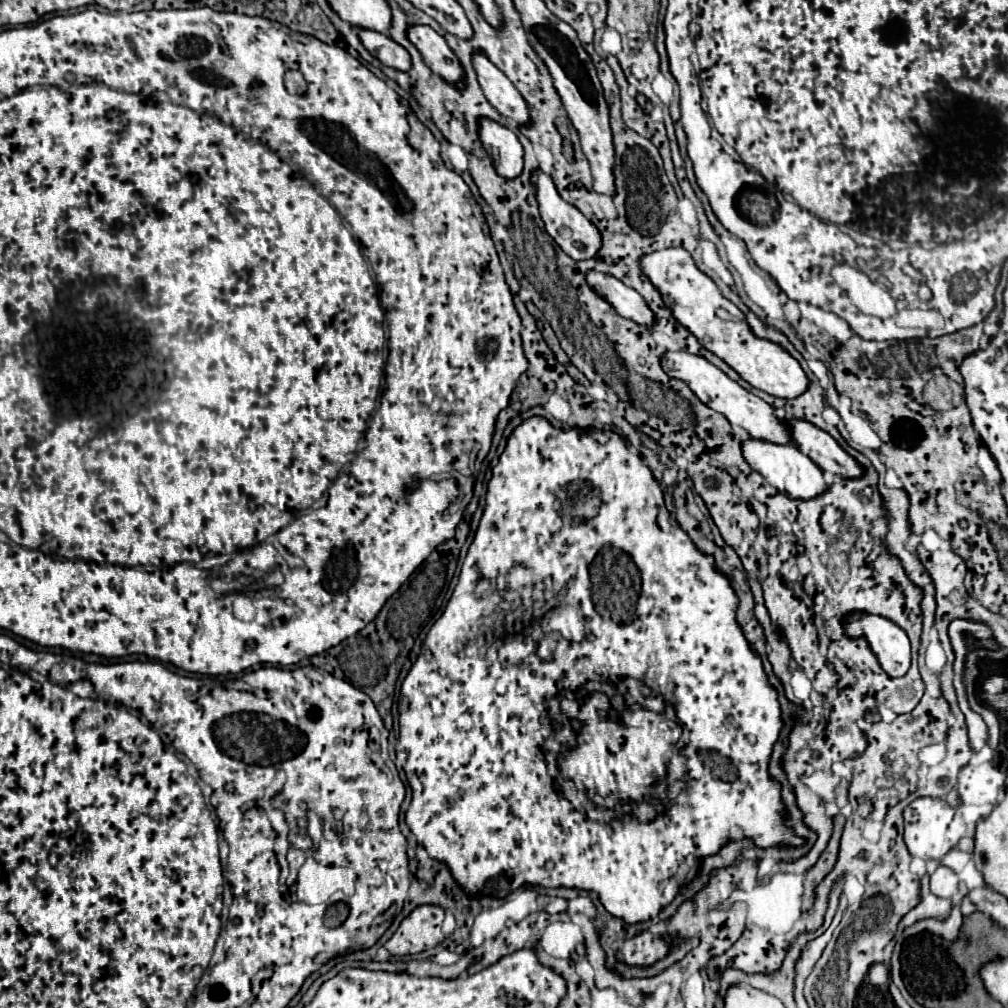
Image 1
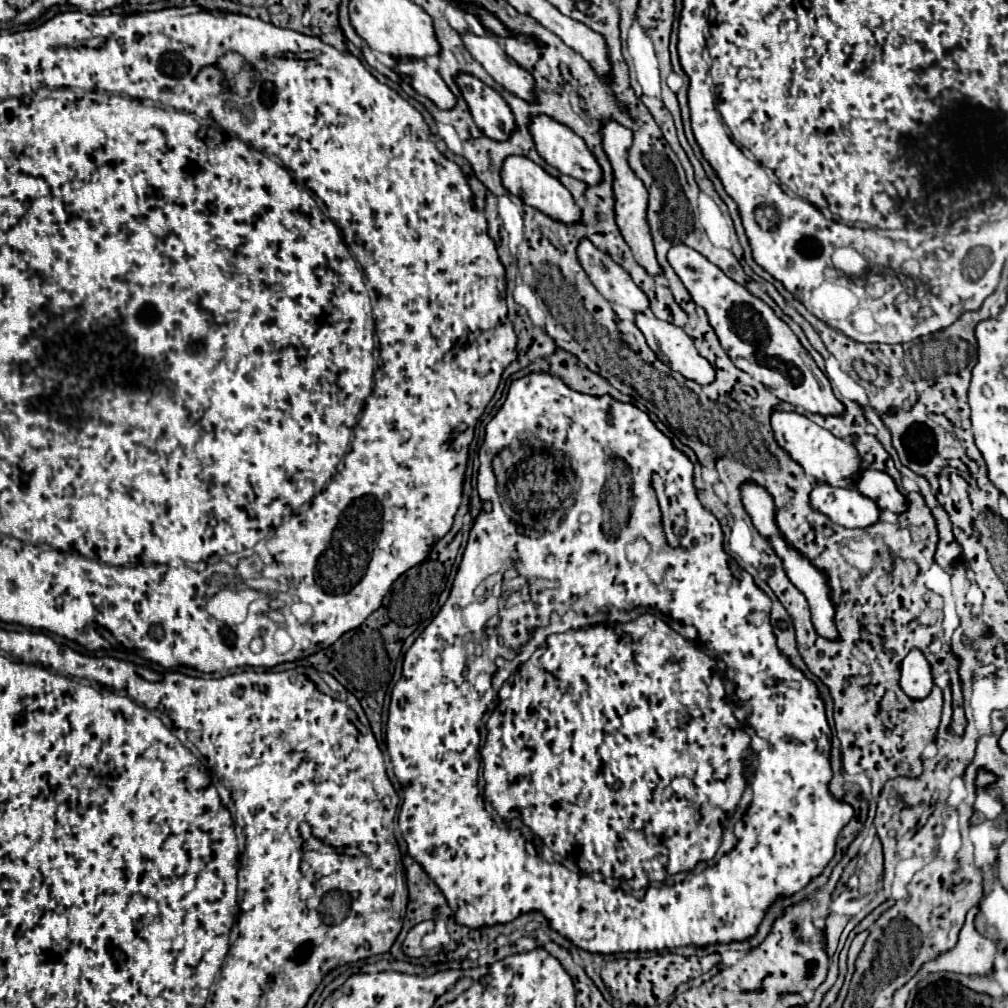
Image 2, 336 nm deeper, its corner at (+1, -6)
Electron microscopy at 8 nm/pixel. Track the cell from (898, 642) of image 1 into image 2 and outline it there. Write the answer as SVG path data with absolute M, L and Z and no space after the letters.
M920 650L908 652L900 666L900 688L914 700L926 698L930 694L934 680L930 672L930 664L926 662Z

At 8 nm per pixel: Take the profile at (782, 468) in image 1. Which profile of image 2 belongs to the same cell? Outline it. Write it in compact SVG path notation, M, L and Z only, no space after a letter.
M816 482L810 492L812 510L828 516L832 522L854 528L870 526L878 520L880 508L874 500L862 496L854 488L836 488L824 482Z

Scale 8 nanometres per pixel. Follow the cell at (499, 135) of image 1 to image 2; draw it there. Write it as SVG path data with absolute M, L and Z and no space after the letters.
M516 154L508 156L508 158L504 160L504 164L502 164L500 176L502 176L504 188L506 188L510 194L522 198L528 206L538 208L538 210L544 212L546 216L556 218L556 220L566 222L566 224L572 224L572 222L580 220L580 208L574 204L572 194L560 184L558 178L550 176L548 172L544 172L538 164L534 164L534 162L528 160L526 156L516 156Z

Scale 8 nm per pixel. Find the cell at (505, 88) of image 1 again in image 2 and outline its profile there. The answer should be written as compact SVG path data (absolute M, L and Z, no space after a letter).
M538 114L538 116L532 116L530 118L530 124L528 124L528 130L530 130L530 136L536 144L536 150L538 154L554 168L558 168L562 174L568 174L568 176L574 176L582 182L586 182L588 186L594 186L602 180L602 170L596 162L596 158L592 156L592 152L586 148L584 140L580 136L576 136L568 126L552 120L550 116L544 116L544 114Z

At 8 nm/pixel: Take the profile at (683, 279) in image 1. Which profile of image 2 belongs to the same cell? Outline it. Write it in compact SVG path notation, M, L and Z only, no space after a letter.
M684 244L672 246L666 258L690 292L692 300L706 310L710 326L736 368L762 382L782 402L790 402L806 412L824 416L844 412L844 406L834 398L824 374L816 372L810 354L804 350L796 334L772 312L768 304L752 296L744 286L730 280L718 266Z

